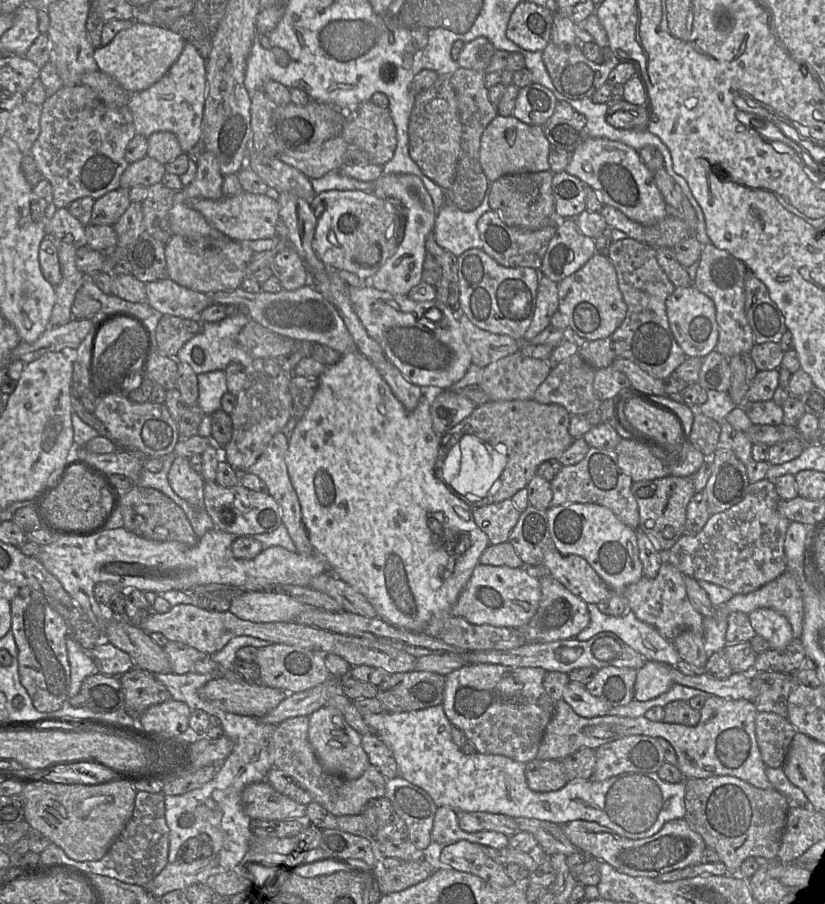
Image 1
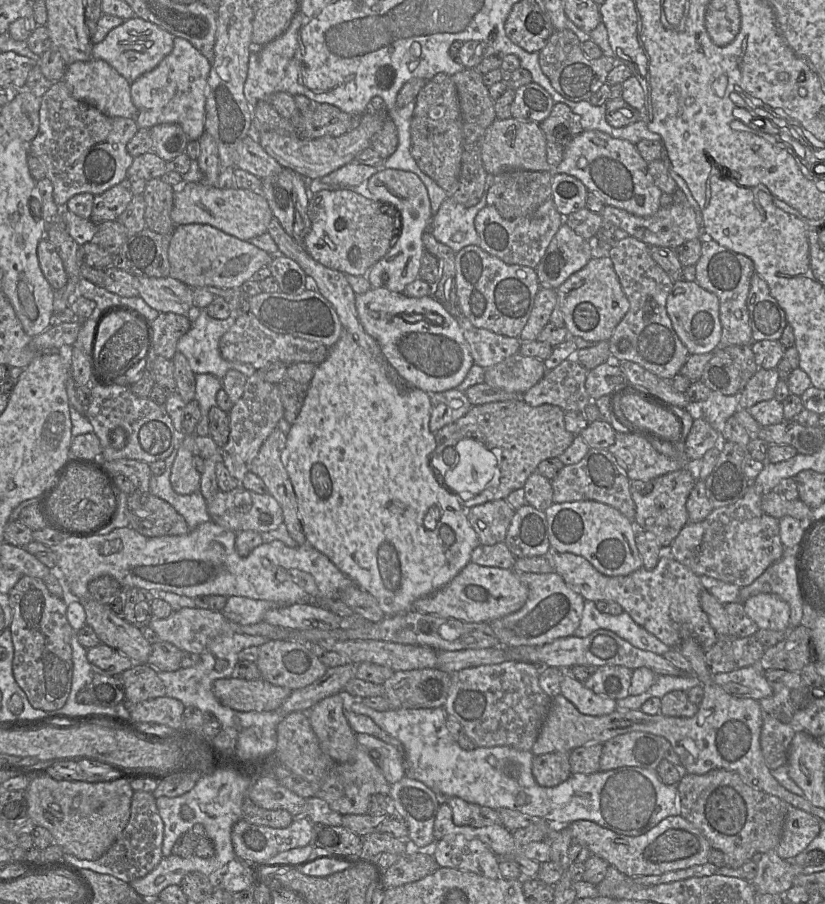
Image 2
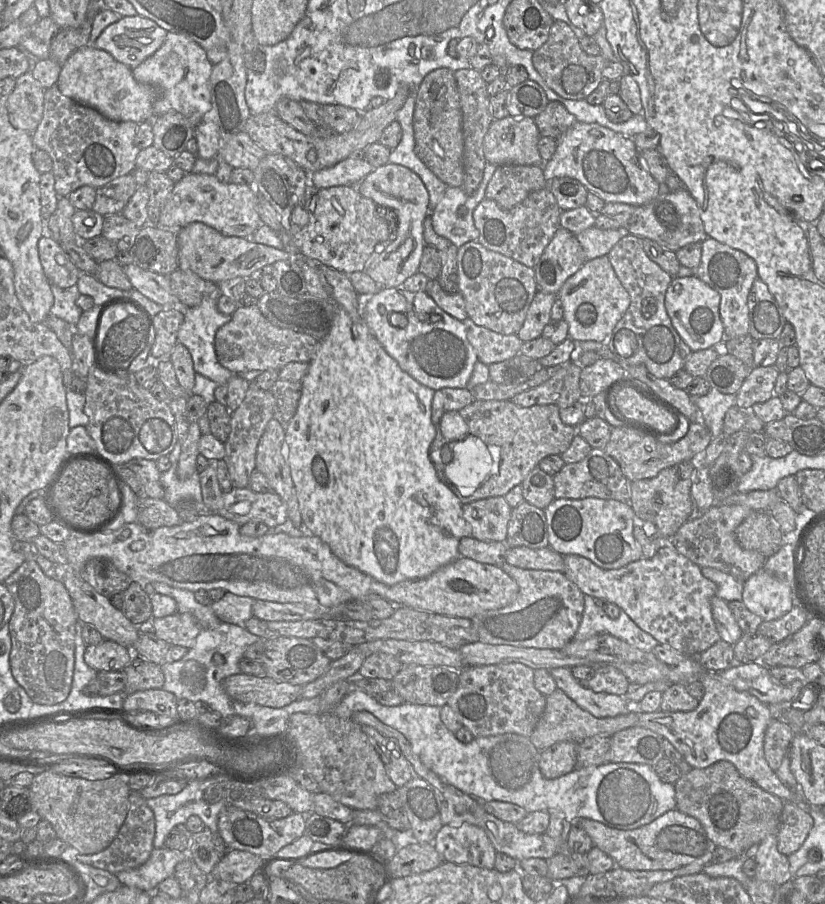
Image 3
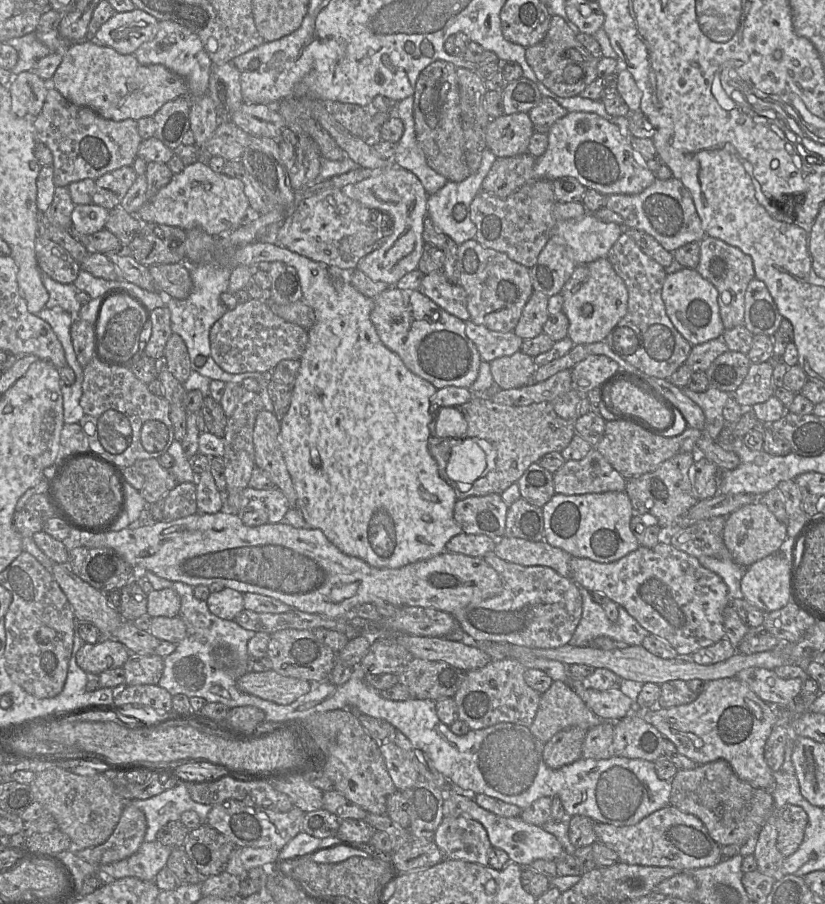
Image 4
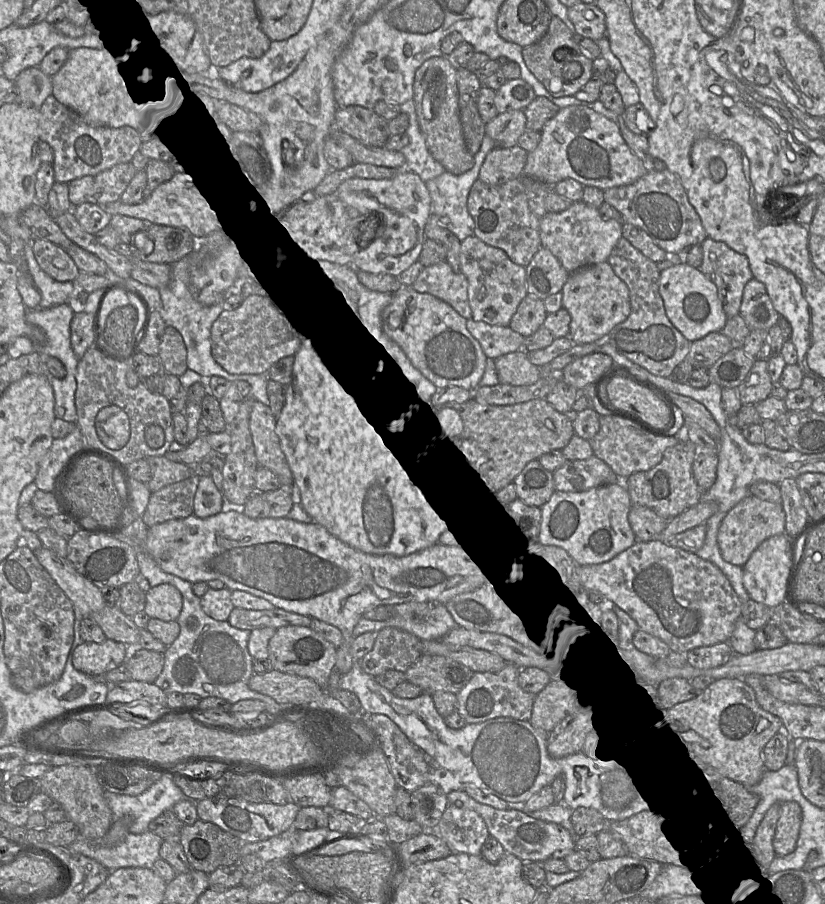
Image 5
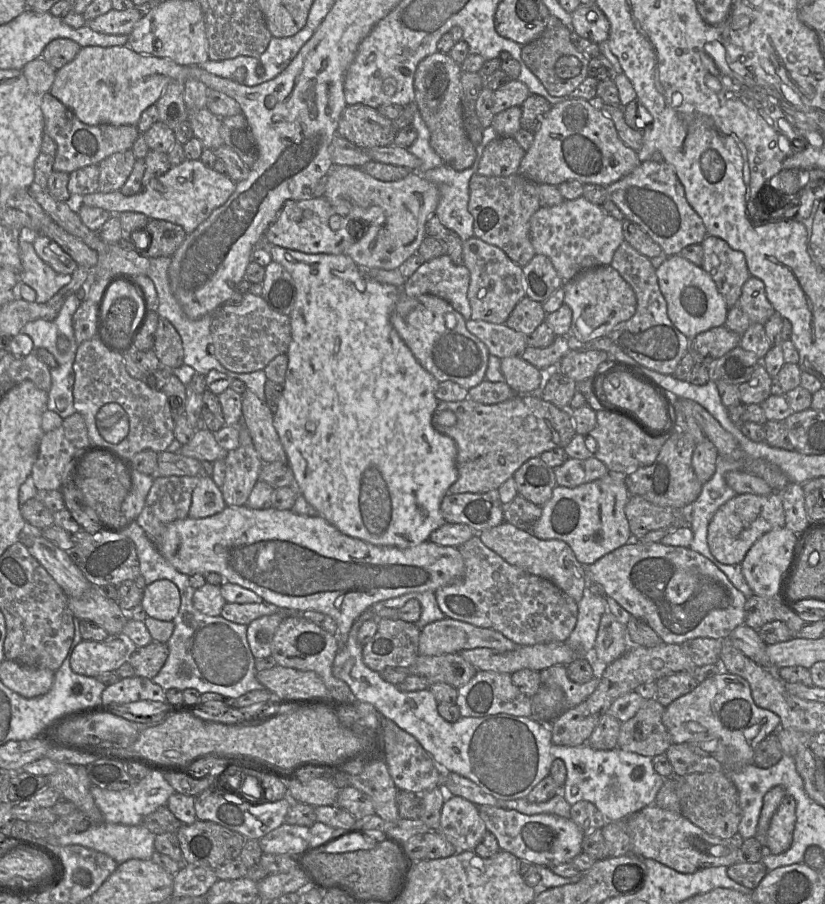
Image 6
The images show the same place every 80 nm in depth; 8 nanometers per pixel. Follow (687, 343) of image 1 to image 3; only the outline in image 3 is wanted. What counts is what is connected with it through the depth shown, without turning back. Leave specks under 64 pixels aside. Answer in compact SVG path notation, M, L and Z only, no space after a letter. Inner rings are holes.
M696 275L673 277L665 295L665 308L671 323L692 352L721 347L724 342L719 306L720 294Z

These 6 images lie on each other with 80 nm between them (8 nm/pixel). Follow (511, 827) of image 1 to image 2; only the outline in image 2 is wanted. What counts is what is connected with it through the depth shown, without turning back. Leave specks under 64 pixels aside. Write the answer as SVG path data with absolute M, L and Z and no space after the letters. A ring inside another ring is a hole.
M459 797L440 799L440 804L446 802L452 809L453 822L458 826L485 827L502 825L497 810L467 802Z

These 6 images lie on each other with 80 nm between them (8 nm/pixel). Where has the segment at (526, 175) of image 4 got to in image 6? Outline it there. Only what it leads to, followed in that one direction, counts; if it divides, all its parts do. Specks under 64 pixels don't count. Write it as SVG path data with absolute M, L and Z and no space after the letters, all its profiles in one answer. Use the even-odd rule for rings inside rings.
M498 136L485 146L477 173L487 177L517 174L524 155L525 150L514 137Z

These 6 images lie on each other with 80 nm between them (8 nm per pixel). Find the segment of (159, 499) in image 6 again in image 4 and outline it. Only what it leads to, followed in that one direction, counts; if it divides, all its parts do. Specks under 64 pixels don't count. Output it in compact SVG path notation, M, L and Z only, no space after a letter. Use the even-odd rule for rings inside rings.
M196 483L177 484L162 499L150 506L155 521L170 521L198 513L196 491Z

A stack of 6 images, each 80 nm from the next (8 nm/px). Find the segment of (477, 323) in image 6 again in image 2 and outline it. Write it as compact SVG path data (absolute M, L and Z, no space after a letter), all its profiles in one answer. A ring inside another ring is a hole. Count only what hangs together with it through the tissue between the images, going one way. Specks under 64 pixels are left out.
M465 316L457 317L475 364L488 368L519 352L521 341L475 327Z

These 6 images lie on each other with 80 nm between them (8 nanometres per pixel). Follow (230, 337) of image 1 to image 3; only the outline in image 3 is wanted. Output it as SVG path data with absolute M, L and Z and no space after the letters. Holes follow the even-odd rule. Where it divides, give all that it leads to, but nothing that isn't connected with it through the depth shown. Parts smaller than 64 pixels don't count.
M210 293L203 297L198 306L183 308L184 320L177 333L177 342L184 345L189 351L194 371L206 378L216 382L217 384L226 384L226 382L233 376L237 375L248 382L253 381L262 371L248 371L241 373L234 373L223 367L217 360L214 339L217 330L229 322L231 315L223 314L217 309L217 299L220 293Z

